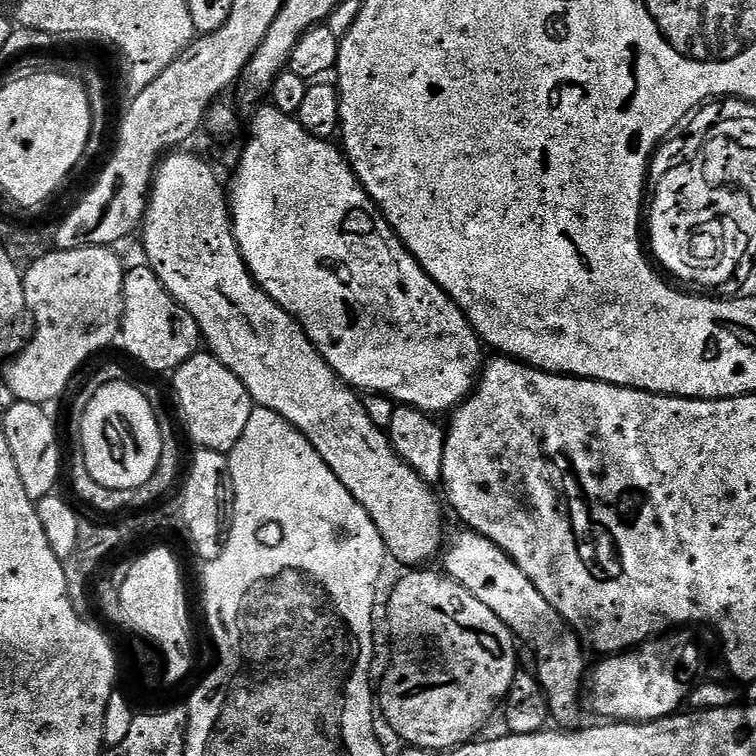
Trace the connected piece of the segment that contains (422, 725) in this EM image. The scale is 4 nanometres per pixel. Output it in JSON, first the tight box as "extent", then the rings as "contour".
{"extent":[378,570,518,754],"contour":[[[408,570],[404,577],[397,582],[392,588],[392,593],[388,596],[388,620],[404,635],[404,645],[400,648],[400,653],[392,660],[392,665],[388,668],[388,673],[384,676],[380,688],[378,684],[378,708],[384,711],[384,720],[401,736],[405,741],[405,745],[414,748],[425,748],[433,754],[442,754],[447,748],[459,748],[461,744],[471,744],[473,740],[481,735],[480,732],[488,724],[488,719],[492,715],[497,715],[498,709],[501,707],[502,701],[508,695],[508,691],[512,689],[512,683],[518,671],[516,665],[516,648],[518,649],[518,641],[516,636],[506,626],[506,622],[502,622],[502,618],[498,618],[498,614],[494,614],[494,610],[490,610],[490,606],[478,602],[478,598],[474,598],[474,594],[470,594],[470,590],[466,590],[466,586],[462,586],[457,580],[453,580],[451,576],[443,571],[424,572],[428,570]]]}

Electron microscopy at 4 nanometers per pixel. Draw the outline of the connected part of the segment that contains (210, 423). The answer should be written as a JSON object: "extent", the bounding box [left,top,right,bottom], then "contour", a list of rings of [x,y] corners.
{"extent":[170,350,254,454],"contour":[[[201,350],[195,352],[195,354],[193,354],[192,357],[190,357],[190,359],[186,362],[179,364],[171,373],[170,379],[172,379],[172,388],[174,391],[176,391],[176,404],[178,407],[180,407],[181,421],[179,420],[179,423],[182,425],[182,428],[182,423],[184,423],[184,428],[186,431],[188,431],[189,438],[196,443],[195,447],[197,449],[209,448],[215,452],[223,452],[225,454],[231,453],[233,446],[238,442],[238,438],[242,438],[242,430],[246,430],[246,422],[250,422],[250,414],[252,413],[254,407],[254,401],[252,399],[252,395],[250,394],[250,390],[246,390],[246,386],[238,378],[238,374],[234,374],[225,364],[222,363],[220,359],[212,355],[211,352],[207,350]]]}

